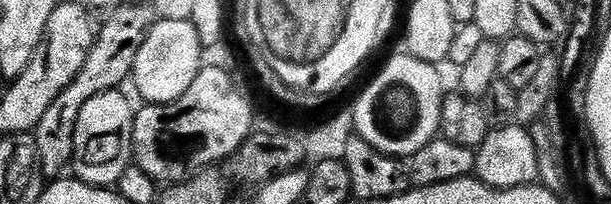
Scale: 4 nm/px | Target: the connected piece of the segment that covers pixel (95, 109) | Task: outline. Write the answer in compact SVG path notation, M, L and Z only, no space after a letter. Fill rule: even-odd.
M110 89L101 95L91 97L85 107L81 107L81 115L77 115L75 128L75 160L73 173L78 180L87 185L100 187L118 186L121 175L132 164L133 127L136 110L131 109L119 89Z

